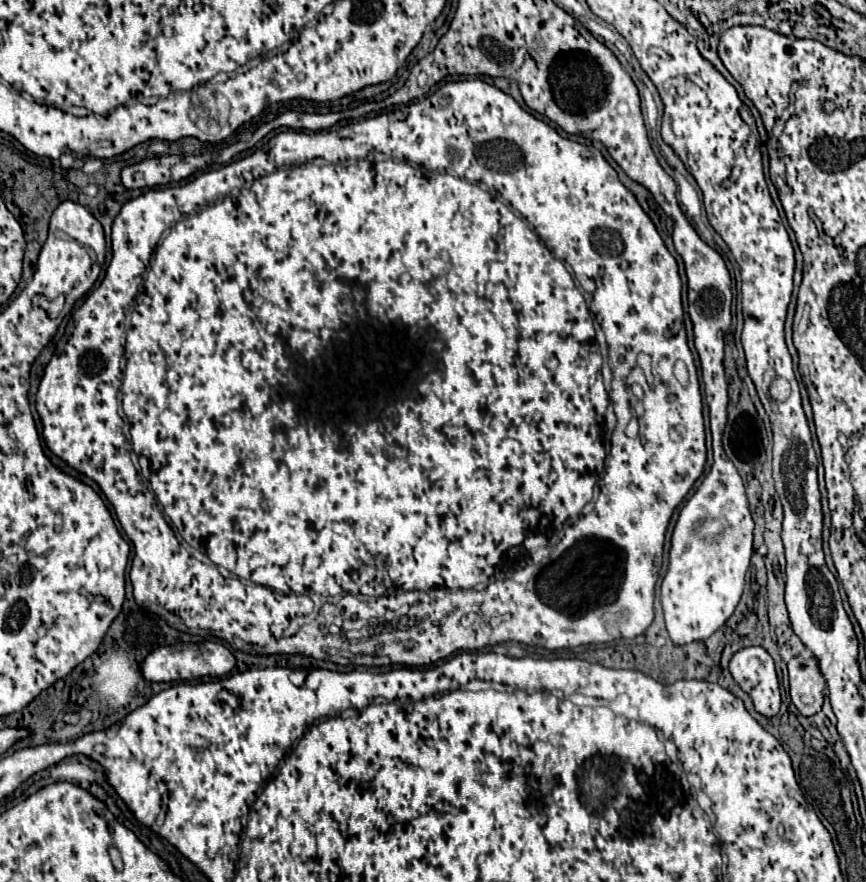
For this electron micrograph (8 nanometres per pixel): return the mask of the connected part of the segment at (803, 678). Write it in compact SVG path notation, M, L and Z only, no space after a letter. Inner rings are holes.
M810 652L798 654L788 662L790 696L802 716L814 716L824 704L826 680L820 672L818 658Z

